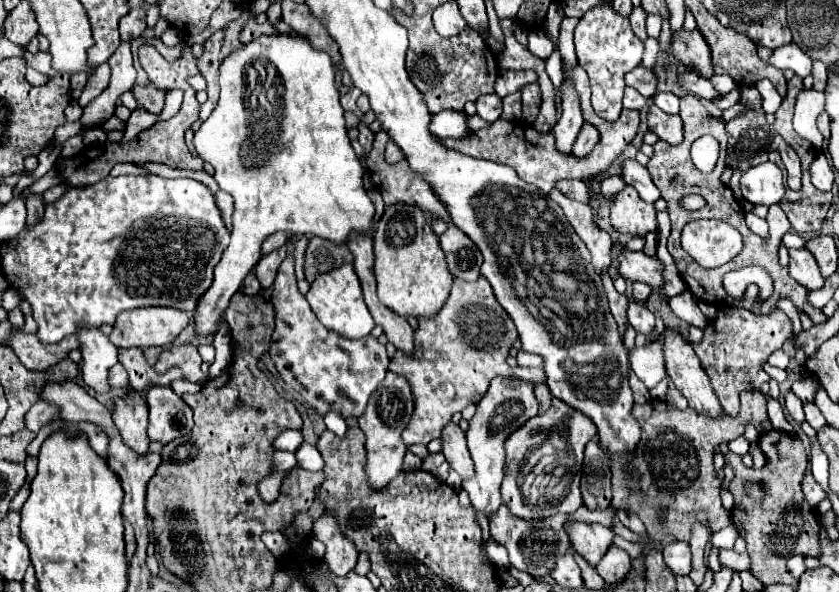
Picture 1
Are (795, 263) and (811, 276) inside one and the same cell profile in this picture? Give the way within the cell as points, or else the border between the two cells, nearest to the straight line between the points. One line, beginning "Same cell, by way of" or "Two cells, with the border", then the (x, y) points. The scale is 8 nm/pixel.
Same cell, by way of (794, 266)

